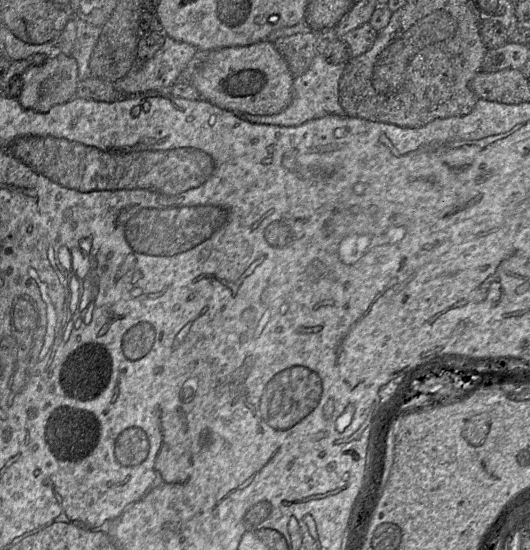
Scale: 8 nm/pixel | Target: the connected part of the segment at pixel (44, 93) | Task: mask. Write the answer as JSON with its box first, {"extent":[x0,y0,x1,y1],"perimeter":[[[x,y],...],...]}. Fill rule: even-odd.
{"extent":[17,56,79,113],"perimeter":[[[72,56],[47,58],[41,65],[28,67],[20,78],[22,90],[17,100],[23,108],[39,113],[72,100],[79,83]]]}

